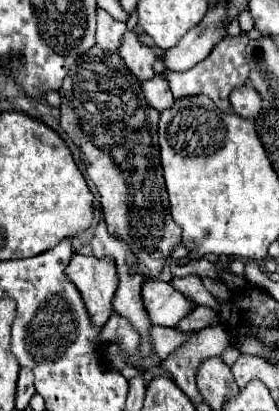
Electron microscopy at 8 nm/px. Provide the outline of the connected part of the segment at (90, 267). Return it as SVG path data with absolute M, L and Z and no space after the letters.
M73 255L65 273L77 285L83 295L91 321L103 327L113 311L111 301L117 289L117 269L111 259Z

